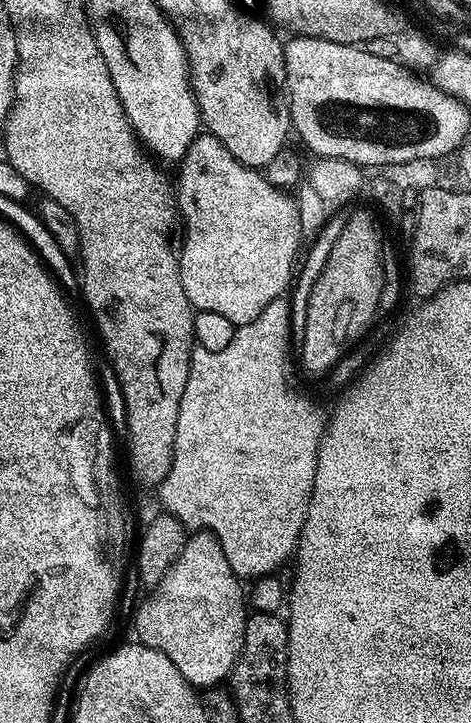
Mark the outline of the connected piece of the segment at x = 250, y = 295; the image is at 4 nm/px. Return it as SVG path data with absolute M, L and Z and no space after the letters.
M198 134L194 138L194 142L190 142L186 154L178 161L178 168L180 168L180 177L175 177L174 188L182 224L184 220L184 245L178 248L182 290L186 290L186 298L192 303L192 307L196 312L222 314L222 318L230 318L230 322L237 326L254 322L254 318L258 318L258 314L262 314L262 310L266 310L266 306L270 306L270 302L281 299L289 291L290 285L293 283L294 269L298 264L296 251L300 248L300 235L302 235L299 203L293 197L291 200L288 197L291 195L285 189L275 188L264 177L263 171L238 162L238 158L234 158L234 154L230 154L230 150L226 150L226 146L222 146L222 142L218 142L218 138L207 134Z

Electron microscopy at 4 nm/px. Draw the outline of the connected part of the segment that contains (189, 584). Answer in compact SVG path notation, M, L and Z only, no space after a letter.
M207 530L193 531L185 539L182 554L178 554L170 570L166 570L164 577L149 591L152 593L137 606L135 639L166 654L166 658L178 666L178 674L192 683L193 688L207 690L223 685L232 675L242 646L244 623L250 615L246 607L246 588L240 584L243 584L241 577L230 570L230 562L226 562L226 554L215 534Z

